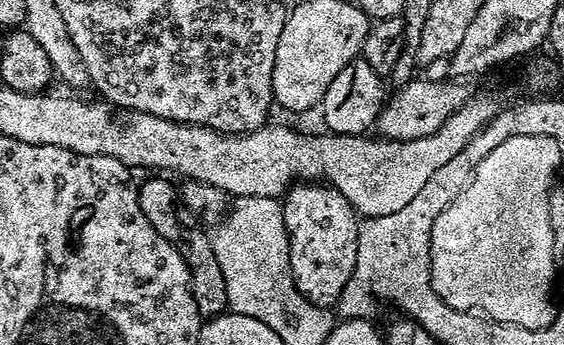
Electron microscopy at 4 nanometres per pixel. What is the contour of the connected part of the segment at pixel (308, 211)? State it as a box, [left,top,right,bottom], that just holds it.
[281,182,358,309]

